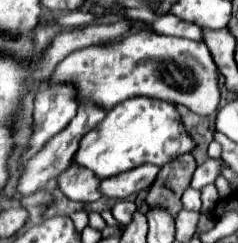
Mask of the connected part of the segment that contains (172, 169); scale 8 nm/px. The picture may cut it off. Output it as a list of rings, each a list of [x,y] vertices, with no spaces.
[[[190,154],[178,156],[172,162],[164,164],[150,188],[146,198],[148,206],[166,206],[172,216],[182,210],[182,194],[190,186],[190,178],[196,170],[196,162]]]

